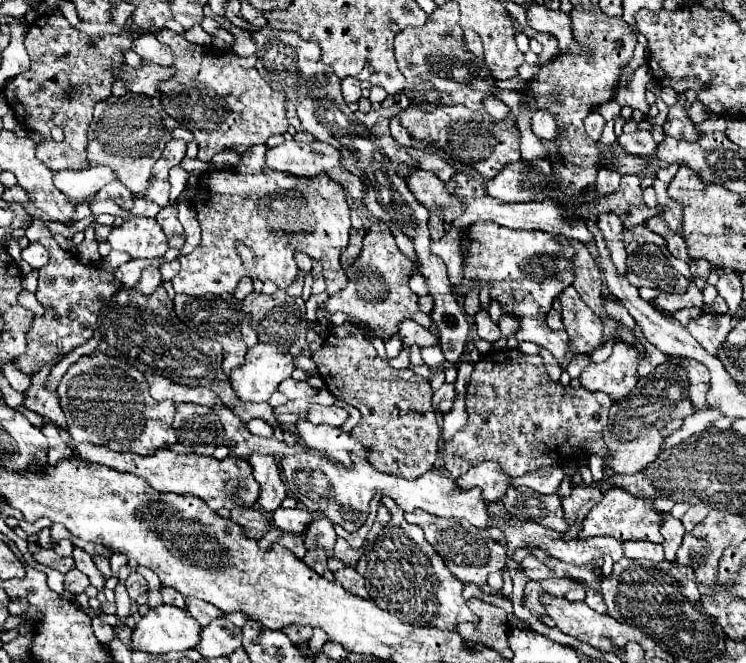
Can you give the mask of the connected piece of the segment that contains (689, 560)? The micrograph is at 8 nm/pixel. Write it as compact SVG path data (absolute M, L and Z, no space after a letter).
M687 533L685 539L683 539L683 545L677 553L677 563L683 563L683 565L695 565L695 559L705 551L707 543L697 539L693 533Z

